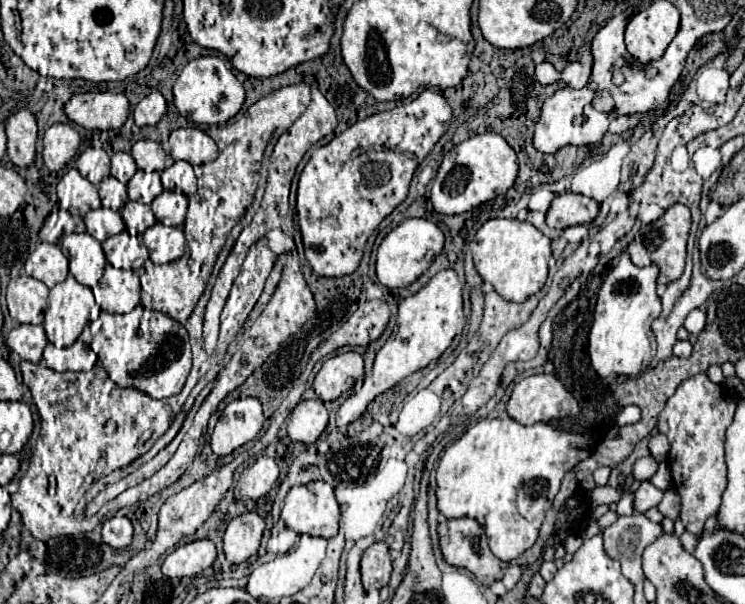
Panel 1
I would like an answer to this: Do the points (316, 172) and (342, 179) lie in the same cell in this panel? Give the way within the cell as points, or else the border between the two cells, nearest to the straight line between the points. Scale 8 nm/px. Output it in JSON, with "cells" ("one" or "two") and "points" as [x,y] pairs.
{"cells":"one","points":[[330,179]]}

